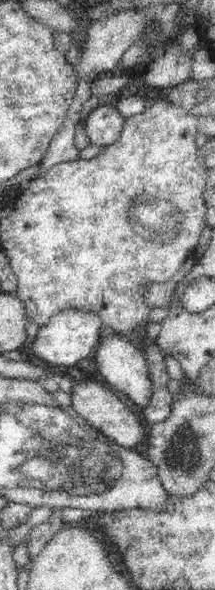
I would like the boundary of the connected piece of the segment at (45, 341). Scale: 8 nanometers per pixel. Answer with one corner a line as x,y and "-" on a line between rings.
66,309
53,316
46,325
38,329
32,351
36,357
40,357
46,367
72,367
82,359
90,358
98,345
102,329
100,317
95,312
84,312
74,309

